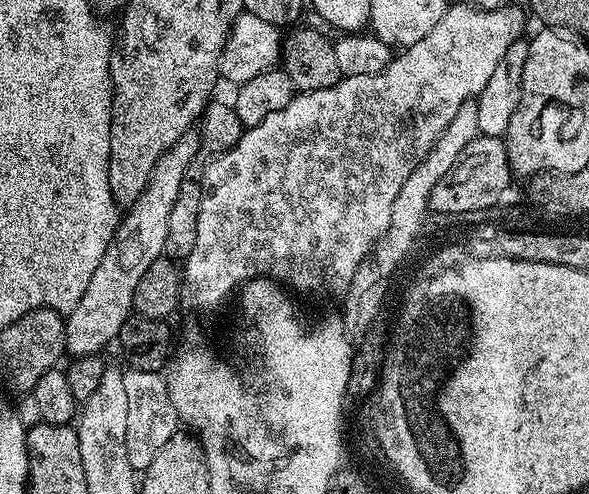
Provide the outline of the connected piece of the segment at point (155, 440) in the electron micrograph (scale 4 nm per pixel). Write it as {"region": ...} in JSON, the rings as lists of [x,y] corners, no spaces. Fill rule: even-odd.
{"region":[[[127,368],[124,372],[124,388],[128,394],[128,463],[132,463],[136,471],[144,471],[150,466],[152,459],[156,459],[160,447],[164,447],[164,443],[168,443],[168,439],[179,432],[178,412],[176,407],[172,407],[166,377],[162,373]]]}

